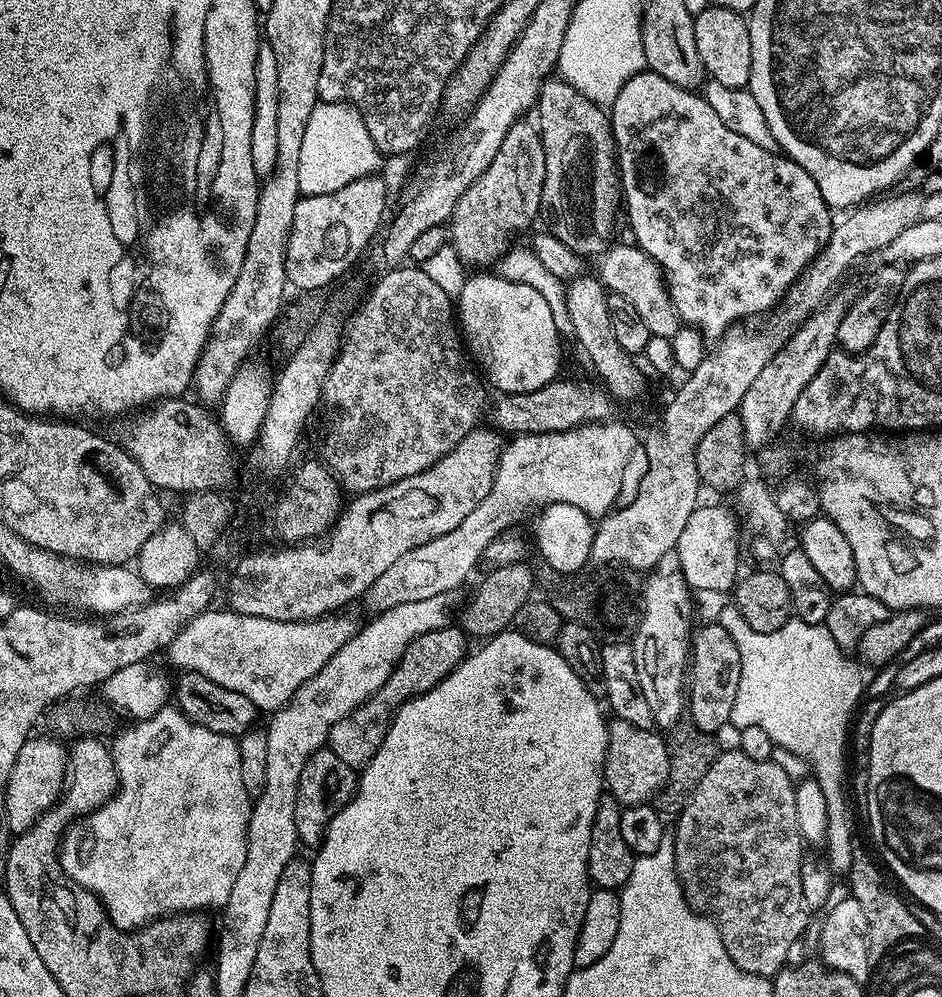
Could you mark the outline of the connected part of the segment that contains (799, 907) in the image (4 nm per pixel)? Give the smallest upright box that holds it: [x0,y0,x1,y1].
[674,750,810,978]

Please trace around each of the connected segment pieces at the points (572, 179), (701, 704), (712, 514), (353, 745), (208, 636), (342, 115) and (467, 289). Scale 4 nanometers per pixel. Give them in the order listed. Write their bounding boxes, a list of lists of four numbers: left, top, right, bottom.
[[534,78,614,257],[690,622,742,733],[674,506,741,593],[327,626,469,770],[166,610,358,714],[300,102,382,196],[456,272,562,394]]

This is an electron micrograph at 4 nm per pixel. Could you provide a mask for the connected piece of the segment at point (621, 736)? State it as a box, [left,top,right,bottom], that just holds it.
[604,719,670,806]

